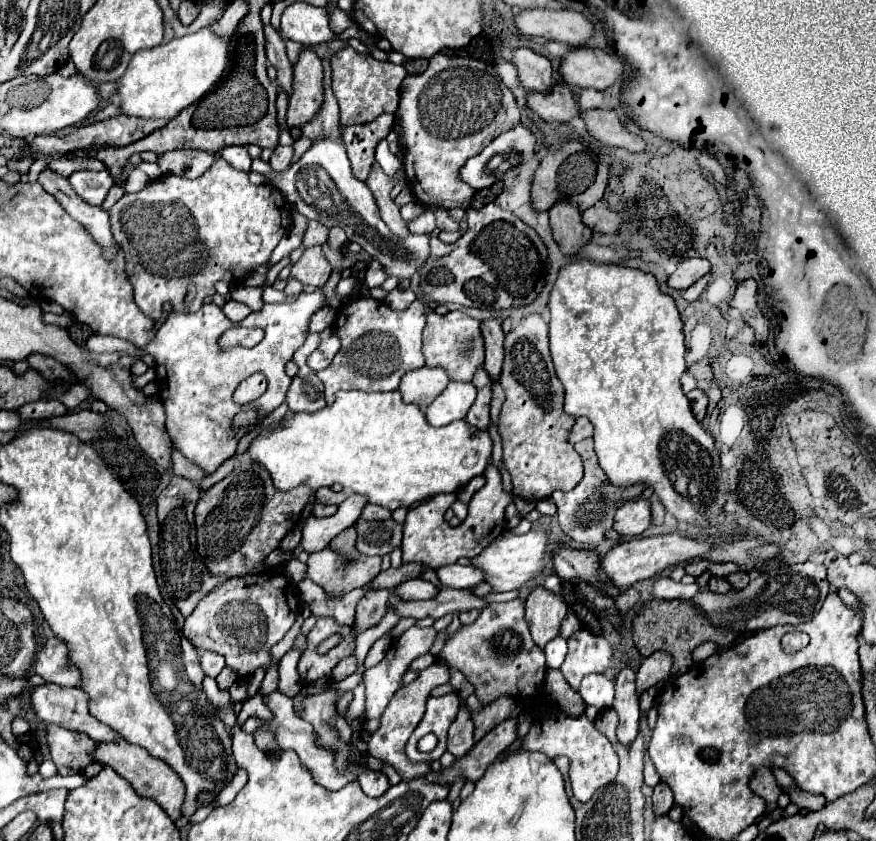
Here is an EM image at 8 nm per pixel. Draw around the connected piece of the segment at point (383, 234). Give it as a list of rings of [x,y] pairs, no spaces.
[[[318,141],[314,143],[298,163],[294,163],[284,173],[274,173],[269,163],[260,158],[252,160],[251,171],[265,174],[274,181],[274,185],[282,191],[288,203],[296,205],[296,211],[308,219],[316,219],[326,227],[342,227],[348,235],[348,241],[356,241],[372,259],[380,261],[386,267],[388,277],[396,277],[398,281],[410,281],[414,271],[420,271],[430,255],[430,239],[440,234],[436,228],[428,235],[412,235],[406,239],[394,239],[386,223],[382,223],[378,215],[378,205],[374,203],[374,195],[364,181],[358,181],[352,175],[350,161],[346,157],[346,149],[340,141]]]

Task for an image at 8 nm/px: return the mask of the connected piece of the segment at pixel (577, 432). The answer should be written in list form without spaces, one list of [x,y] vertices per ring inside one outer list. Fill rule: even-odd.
[[[578,417],[578,419],[576,419],[576,423],[574,423],[574,427],[570,429],[568,441],[574,445],[574,443],[578,443],[578,441],[586,439],[586,437],[592,437],[592,433],[594,433],[592,423],[590,423],[586,417]]]

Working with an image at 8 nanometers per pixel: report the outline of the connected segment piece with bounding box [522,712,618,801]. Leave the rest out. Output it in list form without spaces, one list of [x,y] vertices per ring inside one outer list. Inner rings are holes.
[[[560,712],[558,717],[555,716],[551,717],[552,719],[535,718],[527,735],[522,739],[522,749],[540,751],[548,757],[556,757],[556,755],[568,757],[572,793],[578,801],[588,801],[596,789],[608,785],[616,777],[618,755],[614,753],[606,735],[596,731],[594,723],[586,715],[580,715],[580,717],[566,716],[564,718],[564,713]],[[592,765],[594,765],[594,787],[592,787]]]

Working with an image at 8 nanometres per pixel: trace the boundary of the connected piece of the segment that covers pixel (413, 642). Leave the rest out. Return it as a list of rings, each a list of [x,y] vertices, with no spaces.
[[[412,627],[408,629],[394,645],[388,647],[384,659],[372,667],[372,669],[366,669],[364,671],[364,687],[366,687],[366,713],[364,713],[364,731],[368,731],[370,735],[380,727],[380,717],[386,709],[386,705],[390,703],[392,695],[402,687],[402,677],[404,673],[410,669],[410,663],[414,659],[418,659],[420,655],[428,653],[432,643],[436,639],[436,629],[434,627]]]

